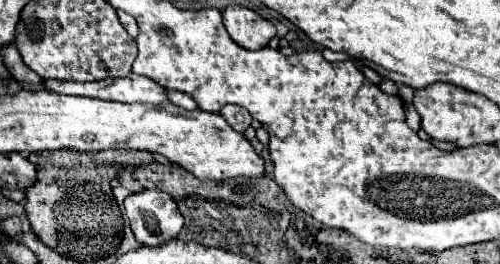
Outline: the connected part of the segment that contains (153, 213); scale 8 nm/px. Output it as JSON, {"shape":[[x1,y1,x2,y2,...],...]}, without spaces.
{"shape":[[162,190,130,194,124,200,124,208,136,240,144,246,164,244,164,240,176,238,184,224,178,204]]}

